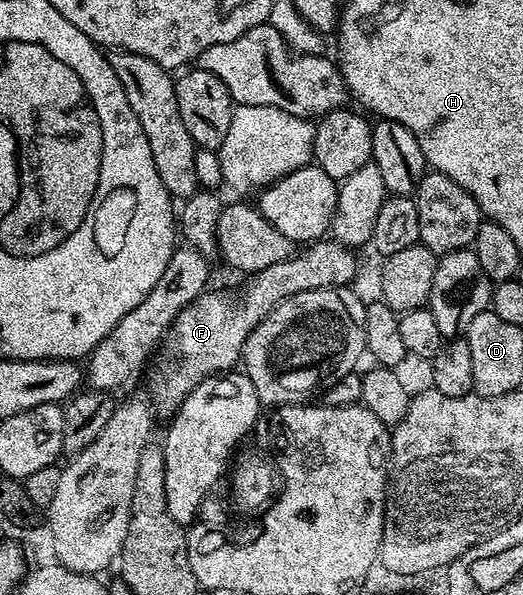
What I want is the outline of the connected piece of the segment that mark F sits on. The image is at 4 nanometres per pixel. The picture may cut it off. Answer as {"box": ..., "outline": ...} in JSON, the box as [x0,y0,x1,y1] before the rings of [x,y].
{"box":[152,239,357,418],"outline":[[[332,239],[314,241],[300,253],[294,252],[286,261],[271,263],[255,279],[249,279],[245,290],[241,293],[237,305],[232,305],[221,293],[206,291],[177,312],[173,324],[164,338],[165,353],[173,357],[173,361],[161,357],[153,365],[153,397],[152,404],[156,412],[172,418],[187,395],[199,387],[208,377],[228,373],[233,365],[242,360],[245,344],[251,331],[279,302],[308,289],[327,289],[345,287],[357,273],[357,257],[352,248],[340,245]]]}

